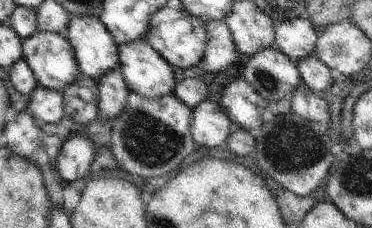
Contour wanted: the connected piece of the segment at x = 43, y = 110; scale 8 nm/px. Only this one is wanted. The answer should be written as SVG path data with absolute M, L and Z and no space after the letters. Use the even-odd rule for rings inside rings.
M39 85L29 96L27 109L34 117L42 123L60 123L65 115L62 90L46 89Z

